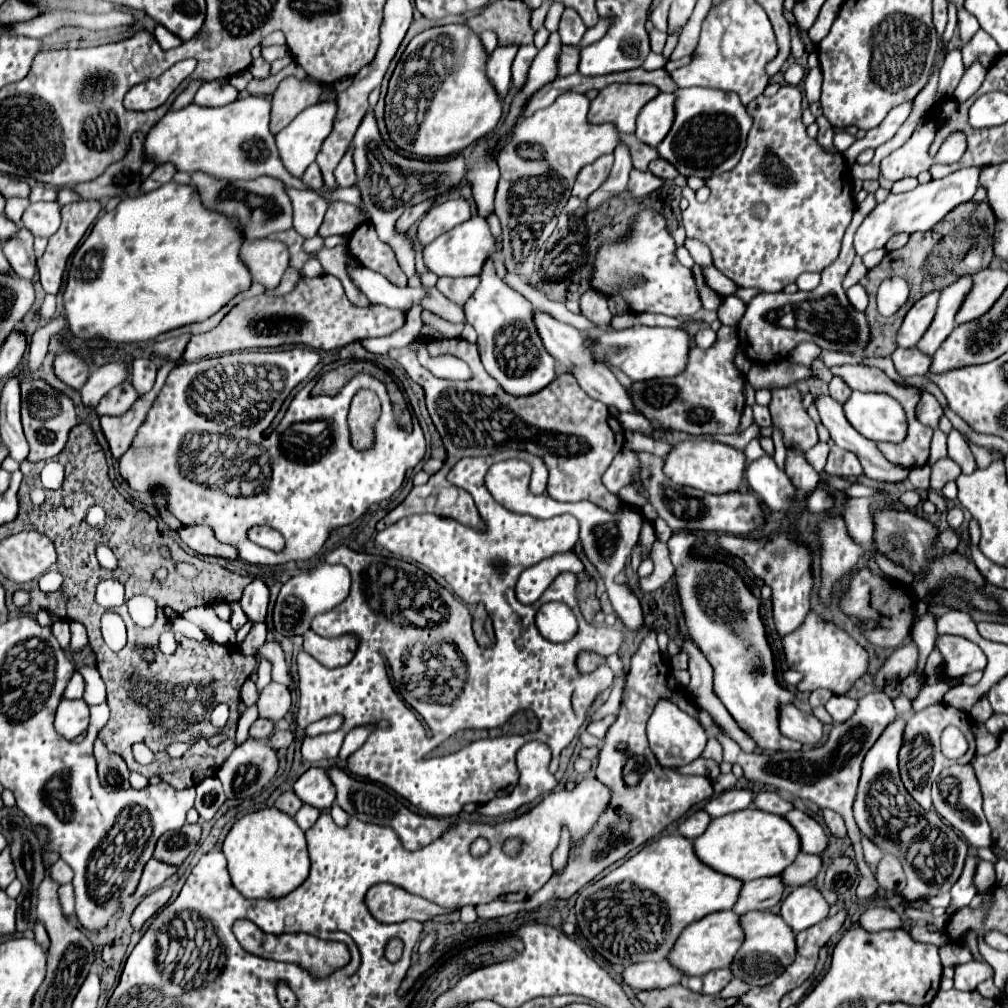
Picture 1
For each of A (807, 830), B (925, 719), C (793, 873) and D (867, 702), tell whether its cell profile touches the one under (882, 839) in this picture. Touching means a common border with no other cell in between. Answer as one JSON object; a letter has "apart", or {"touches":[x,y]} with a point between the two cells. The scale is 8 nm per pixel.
{"A":"apart","B":{"touches":[898,769]},"C":"apart","D":{"touches":[860,776]}}

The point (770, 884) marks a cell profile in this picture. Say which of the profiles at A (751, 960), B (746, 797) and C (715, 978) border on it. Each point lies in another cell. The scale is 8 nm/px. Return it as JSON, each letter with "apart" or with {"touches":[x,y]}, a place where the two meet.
{"A":{"touches":[755,911]},"B":"apart","C":"apart"}

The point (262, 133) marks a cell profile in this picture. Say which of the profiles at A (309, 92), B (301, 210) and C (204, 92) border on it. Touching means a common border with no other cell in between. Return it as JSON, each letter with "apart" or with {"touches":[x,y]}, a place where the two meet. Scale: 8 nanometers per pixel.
{"A":{"touches":[270,118]},"B":{"touches":[295,187]},"C":{"touches":[214,106]}}

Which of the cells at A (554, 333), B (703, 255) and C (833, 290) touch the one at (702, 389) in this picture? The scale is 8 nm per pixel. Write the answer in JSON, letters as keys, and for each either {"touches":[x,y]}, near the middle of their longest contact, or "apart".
{"A":{"touches":[631,400]},"B":"apart","C":{"touches":[738,338]}}

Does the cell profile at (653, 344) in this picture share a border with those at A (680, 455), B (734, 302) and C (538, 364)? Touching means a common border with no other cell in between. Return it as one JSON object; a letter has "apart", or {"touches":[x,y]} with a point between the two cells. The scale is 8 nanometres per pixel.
{"A":"apart","B":"apart","C":"apart"}

